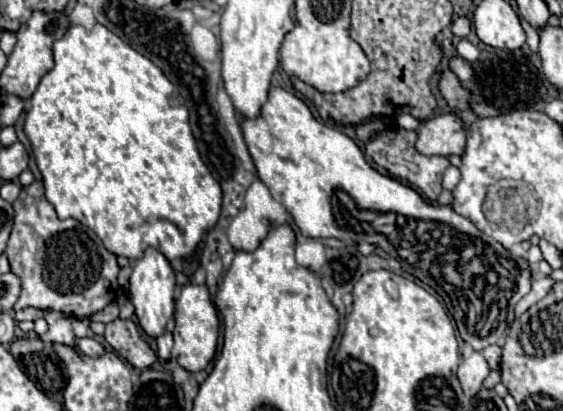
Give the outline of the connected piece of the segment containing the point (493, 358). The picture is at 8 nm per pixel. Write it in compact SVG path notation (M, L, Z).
M493 344L493 346L487 346L485 350L481 350L481 354L487 358L487 362L489 362L489 368L491 368L491 370L499 370L501 348L499 348L497 344Z

